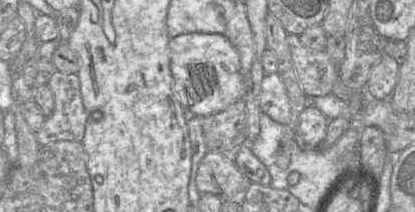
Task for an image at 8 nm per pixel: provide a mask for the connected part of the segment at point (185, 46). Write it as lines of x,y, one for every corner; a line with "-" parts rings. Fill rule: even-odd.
180,34
169,40
168,47
173,90
184,108
206,117
245,99
247,78
241,72
240,56
224,34

